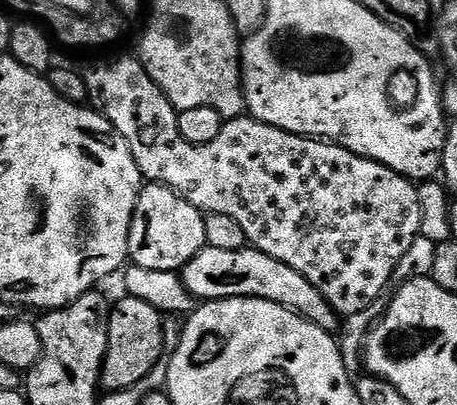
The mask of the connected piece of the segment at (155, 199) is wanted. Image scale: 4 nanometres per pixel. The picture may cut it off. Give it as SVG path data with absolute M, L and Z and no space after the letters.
M149 183L144 186L135 203L135 211L131 219L131 231L129 232L129 256L128 260L139 267L147 267L147 271L167 271L177 273L184 270L195 255L199 255L201 249L206 248L205 240L206 214L196 209L187 198L182 197L176 190L162 183Z

